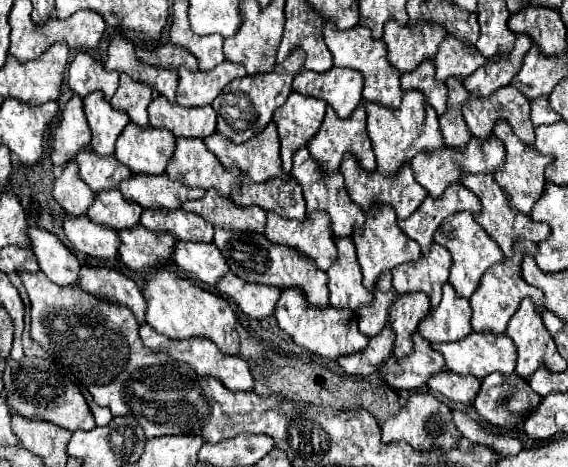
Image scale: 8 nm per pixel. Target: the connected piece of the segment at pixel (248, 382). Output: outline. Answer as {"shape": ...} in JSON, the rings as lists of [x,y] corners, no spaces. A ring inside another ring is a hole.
{"shape":[[[142,323],[138,333],[146,347],[150,347],[154,351],[166,351],[174,359],[192,365],[198,375],[212,375],[212,377],[220,379],[230,391],[252,391],[254,389],[254,379],[252,379],[252,373],[250,373],[246,361],[238,355],[220,355],[220,351],[216,351],[216,345],[208,343],[208,339],[186,339],[186,341],[164,339],[164,335],[156,333],[152,327],[148,327],[148,323]]]}

